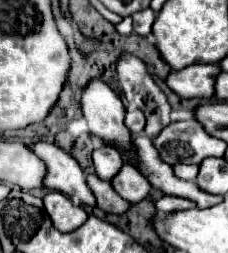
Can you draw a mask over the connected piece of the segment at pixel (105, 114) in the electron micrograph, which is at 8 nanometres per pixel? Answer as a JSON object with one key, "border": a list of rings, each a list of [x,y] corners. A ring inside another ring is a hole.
{"border":[[[100,80],[90,82],[86,90],[82,90],[82,114],[90,134],[134,160],[134,134],[126,128],[124,104],[110,86]]]}

